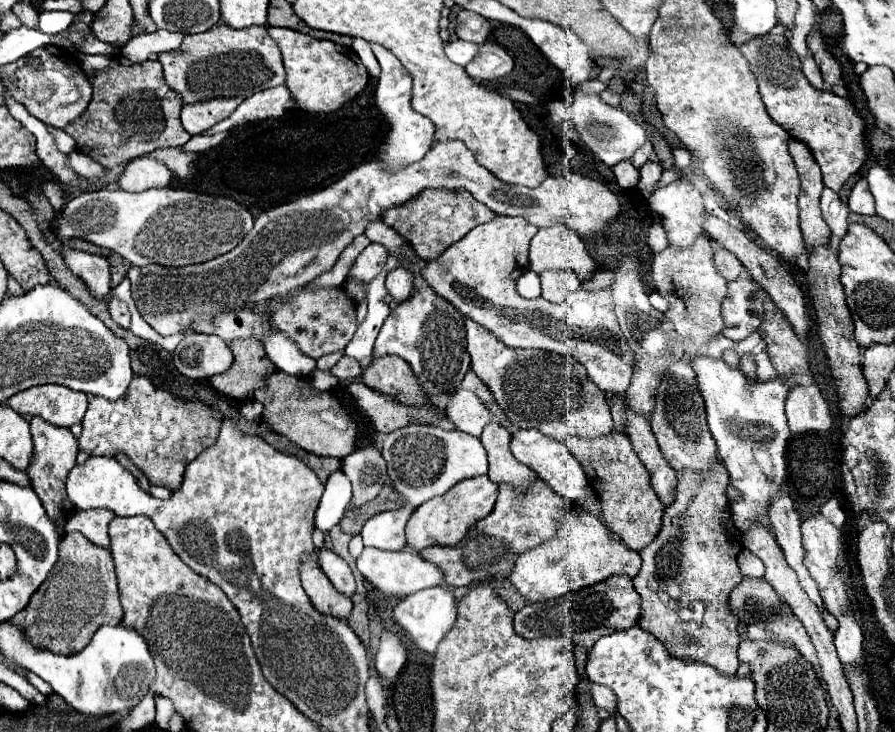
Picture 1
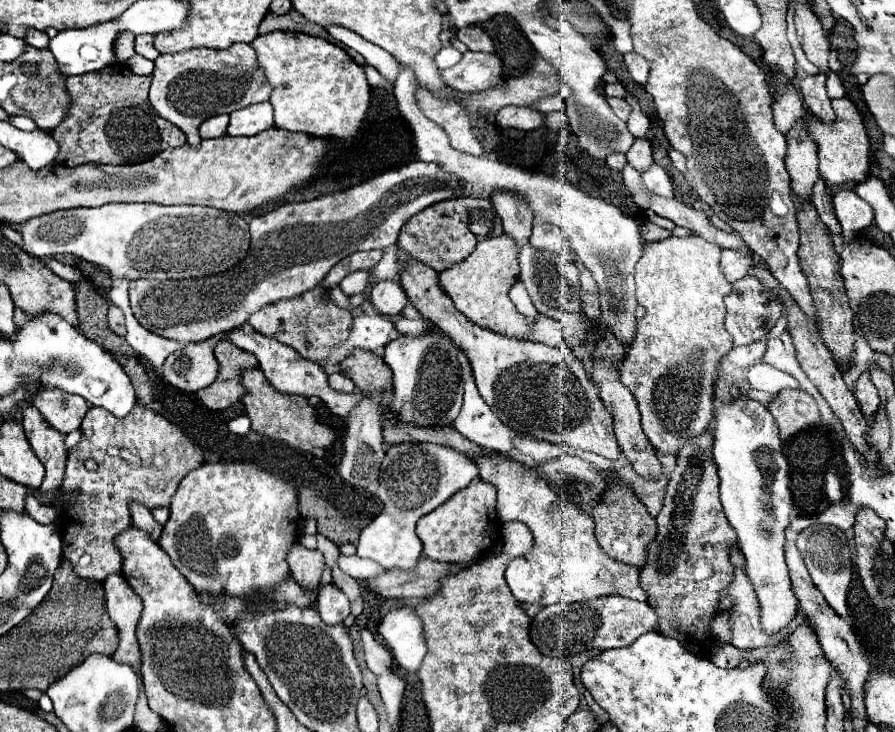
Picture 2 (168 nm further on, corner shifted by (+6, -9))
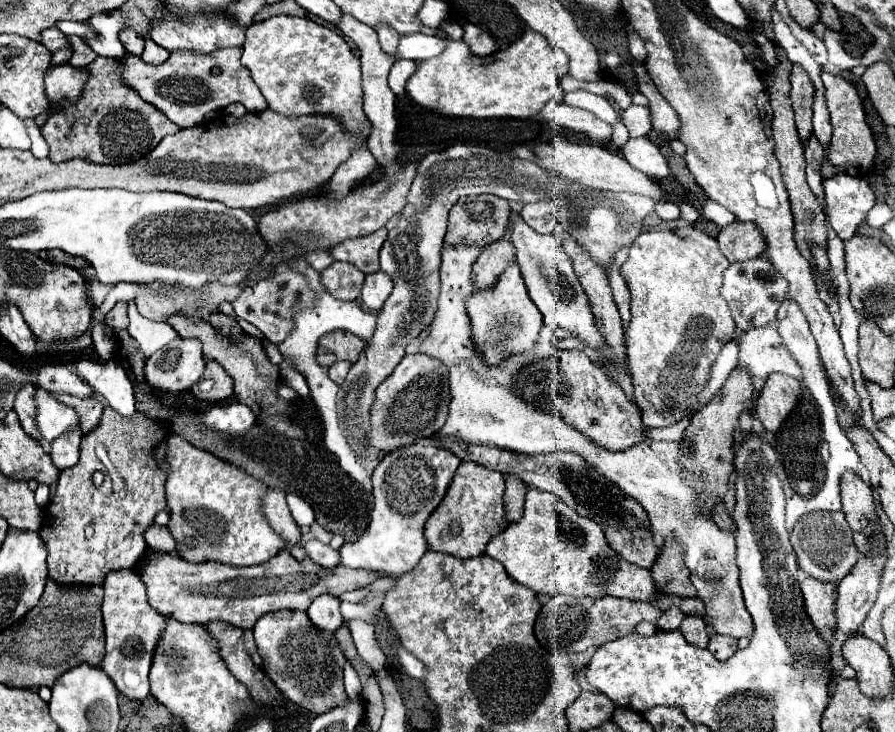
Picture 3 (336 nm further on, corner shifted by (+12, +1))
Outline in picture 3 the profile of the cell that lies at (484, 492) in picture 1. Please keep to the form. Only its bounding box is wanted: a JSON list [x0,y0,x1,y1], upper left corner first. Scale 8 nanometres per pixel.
[424,463,506,559]

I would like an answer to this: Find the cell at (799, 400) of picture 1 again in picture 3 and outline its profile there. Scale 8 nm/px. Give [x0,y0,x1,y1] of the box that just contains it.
[756,375,802,433]

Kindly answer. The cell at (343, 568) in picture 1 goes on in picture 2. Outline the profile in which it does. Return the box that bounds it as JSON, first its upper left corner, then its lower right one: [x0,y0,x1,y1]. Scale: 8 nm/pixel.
[316,585,350,625]

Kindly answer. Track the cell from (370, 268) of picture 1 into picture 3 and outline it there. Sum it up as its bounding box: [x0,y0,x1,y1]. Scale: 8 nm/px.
[322,263,364,301]

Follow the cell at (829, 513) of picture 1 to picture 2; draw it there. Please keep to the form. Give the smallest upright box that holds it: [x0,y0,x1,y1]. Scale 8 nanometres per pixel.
[824,468,843,503]

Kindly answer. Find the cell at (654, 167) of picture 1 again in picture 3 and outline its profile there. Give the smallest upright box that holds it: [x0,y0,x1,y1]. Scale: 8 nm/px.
[622,105,652,139]

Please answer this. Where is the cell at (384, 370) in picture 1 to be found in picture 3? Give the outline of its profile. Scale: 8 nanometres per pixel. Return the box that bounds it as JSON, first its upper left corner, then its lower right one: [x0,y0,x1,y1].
[318,331,366,367]

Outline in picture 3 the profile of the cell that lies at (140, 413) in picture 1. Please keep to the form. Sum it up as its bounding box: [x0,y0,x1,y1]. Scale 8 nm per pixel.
[40,407,172,585]

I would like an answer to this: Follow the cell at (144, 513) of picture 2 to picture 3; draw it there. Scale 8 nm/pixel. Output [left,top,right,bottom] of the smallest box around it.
[144,523,176,553]

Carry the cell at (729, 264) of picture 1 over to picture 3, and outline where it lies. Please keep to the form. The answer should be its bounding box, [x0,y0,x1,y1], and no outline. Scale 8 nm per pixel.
[718,221,766,263]

